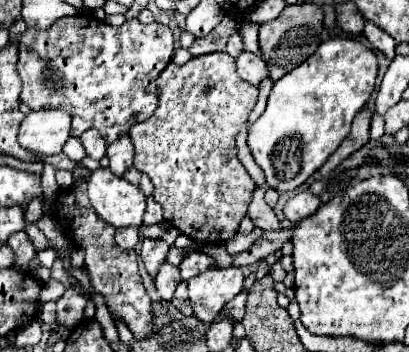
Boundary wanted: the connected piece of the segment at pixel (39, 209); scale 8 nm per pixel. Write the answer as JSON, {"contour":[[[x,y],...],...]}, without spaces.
{"contour":[[[32,199],[32,201],[28,203],[28,207],[26,207],[26,213],[24,213],[26,223],[38,221],[42,215],[44,215],[44,203],[42,203],[40,199]]]}

